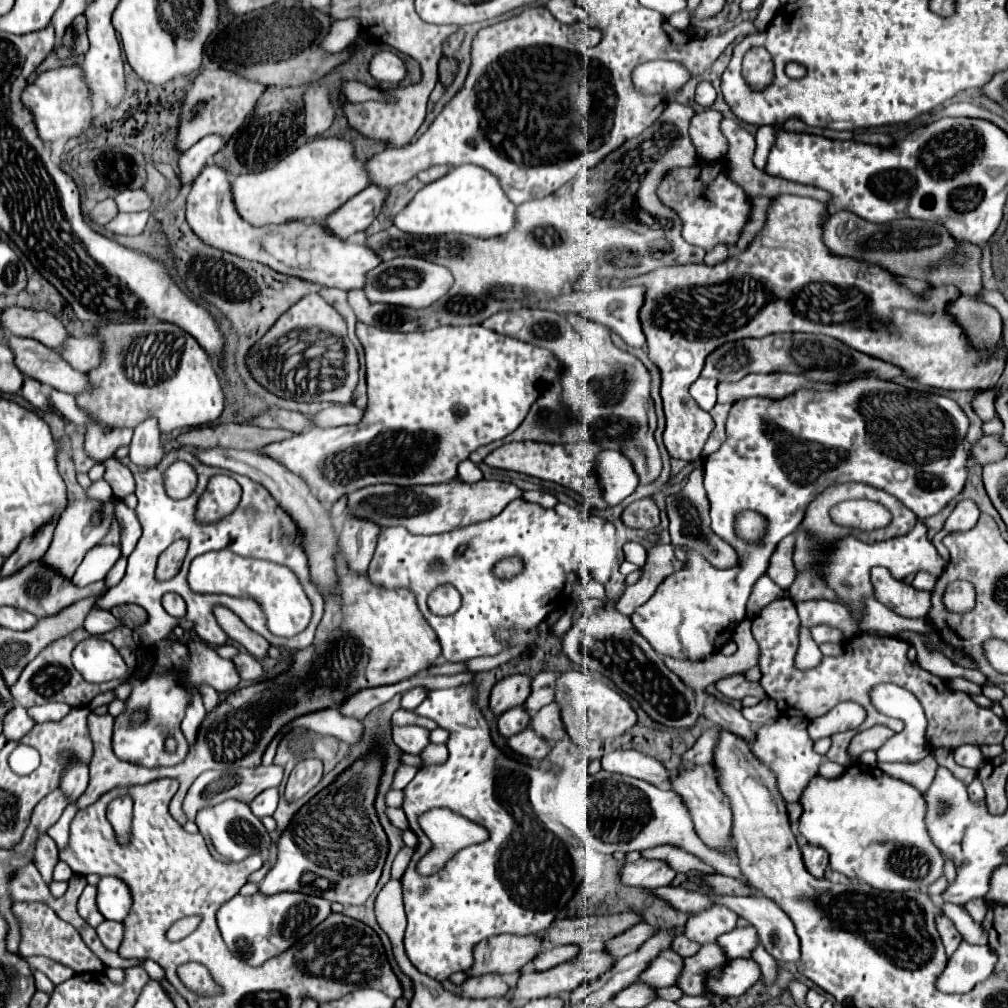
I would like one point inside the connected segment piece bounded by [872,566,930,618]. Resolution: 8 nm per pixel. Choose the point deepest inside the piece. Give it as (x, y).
(895, 594)

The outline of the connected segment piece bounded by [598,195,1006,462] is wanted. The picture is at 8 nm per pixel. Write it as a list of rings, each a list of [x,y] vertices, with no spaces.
[[[780,195],[777,196],[770,206],[768,206],[768,214],[772,210],[782,210],[778,212],[776,216],[766,216],[766,224],[764,228],[752,238],[750,246],[740,252],[740,254],[734,254],[730,256],[728,260],[724,262],[718,262],[714,266],[708,266],[708,264],[680,264],[680,266],[664,266],[664,268],[656,268],[648,274],[642,274],[640,278],[624,278],[624,280],[606,280],[606,282],[598,282],[598,286],[608,286],[608,288],[624,288],[624,286],[644,286],[646,294],[644,294],[644,304],[640,308],[640,324],[642,324],[642,332],[646,336],[646,344],[648,344],[648,358],[658,366],[660,370],[660,396],[662,396],[662,408],[664,408],[664,416],[666,416],[666,430],[664,430],[664,444],[668,448],[668,454],[672,458],[678,458],[678,460],[686,460],[686,462],[692,462],[692,460],[698,460],[702,458],[702,448],[704,448],[704,442],[708,440],[708,434],[712,432],[714,428],[714,420],[710,418],[708,412],[704,412],[702,408],[698,408],[698,404],[694,402],[694,398],[690,396],[688,388],[690,384],[700,376],[702,368],[704,368],[704,362],[706,362],[706,356],[710,352],[714,352],[718,346],[722,346],[724,342],[734,342],[734,340],[742,340],[742,338],[760,338],[760,336],[768,336],[768,334],[778,334],[778,332],[808,332],[808,334],[826,334],[826,336],[832,336],[844,344],[848,344],[850,348],[858,350],[858,352],[864,352],[864,354],[870,354],[874,358],[880,358],[880,360],[886,360],[894,366],[900,366],[904,368],[914,380],[918,380],[920,384],[924,386],[930,386],[930,388],[942,388],[942,390],[986,390],[986,388],[994,388],[998,378],[1002,376],[1002,370],[1004,370],[1004,364],[1006,364],[1006,352],[1004,350],[996,350],[996,348],[990,348],[986,352],[974,352],[974,348],[966,342],[966,334],[962,332],[962,328],[944,312],[944,306],[952,300],[958,298],[958,290],[954,286],[944,286],[944,288],[932,288],[928,290],[926,298],[920,298],[916,294],[912,294],[910,290],[906,290],[904,286],[900,286],[892,274],[886,274],[884,270],[878,270],[878,266],[866,266],[866,262],[854,262],[852,258],[834,258],[824,246],[822,246],[822,224],[818,222],[822,212],[826,212],[826,204],[824,202],[818,202],[814,198],[800,198],[800,196],[793,195]]]

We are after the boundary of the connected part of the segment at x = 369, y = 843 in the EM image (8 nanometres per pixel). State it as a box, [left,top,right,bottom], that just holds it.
[260,754,388,904]

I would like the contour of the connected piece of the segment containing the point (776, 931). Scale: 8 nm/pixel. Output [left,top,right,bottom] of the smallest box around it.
[710,894,800,962]

